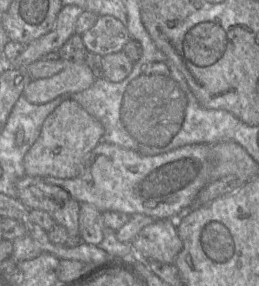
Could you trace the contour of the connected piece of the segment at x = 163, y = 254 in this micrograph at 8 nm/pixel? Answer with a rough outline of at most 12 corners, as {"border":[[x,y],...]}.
{"border":[[156,219],[131,243],[143,260],[175,264],[175,219]]}

